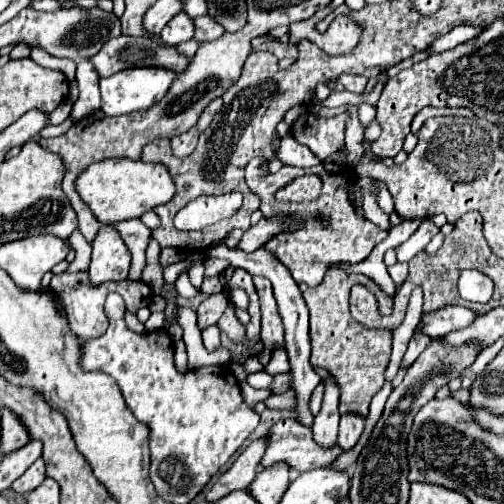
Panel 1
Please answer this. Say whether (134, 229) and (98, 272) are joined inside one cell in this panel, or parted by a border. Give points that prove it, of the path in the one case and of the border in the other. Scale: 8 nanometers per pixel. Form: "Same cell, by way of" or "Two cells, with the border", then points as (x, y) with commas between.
Two cells, with the border (110, 224), (118, 231), (120, 239), (123, 239), (125, 246), (127, 246), (128, 251), (131, 251), (132, 254), (132, 265), (128, 279)

